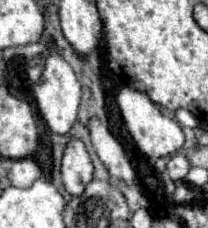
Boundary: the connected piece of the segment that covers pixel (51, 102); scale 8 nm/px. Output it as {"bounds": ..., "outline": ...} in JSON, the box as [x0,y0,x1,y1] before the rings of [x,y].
{"bounds":[34,53,80,135],"outline":[[[52,53],[46,59],[40,81],[34,85],[38,109],[52,133],[64,135],[70,131],[76,121],[80,95],[80,85],[72,67],[58,53]]]}

